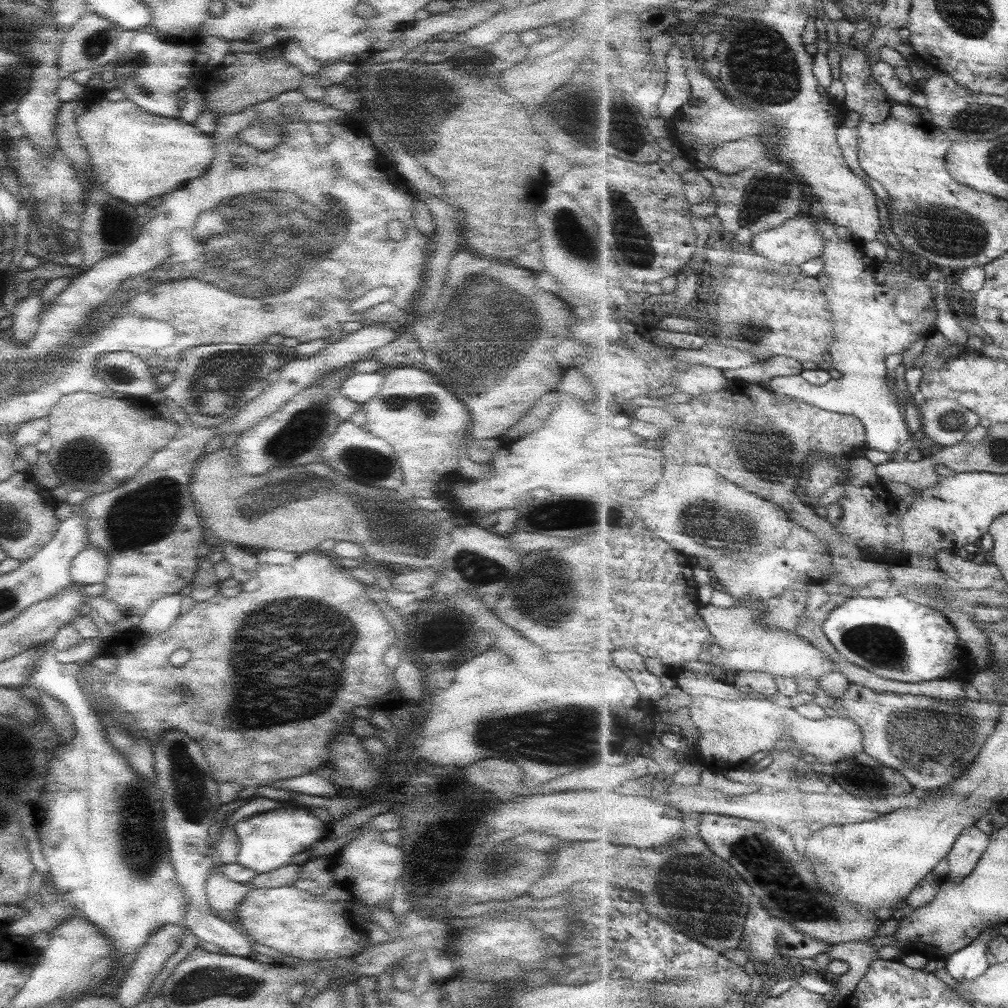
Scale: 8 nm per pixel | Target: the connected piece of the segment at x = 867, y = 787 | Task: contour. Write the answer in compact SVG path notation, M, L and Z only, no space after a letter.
M865 750L837 763L836 780L862 798L904 796L916 789L899 770L885 766Z

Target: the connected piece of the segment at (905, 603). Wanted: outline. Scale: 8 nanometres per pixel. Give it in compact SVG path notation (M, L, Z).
M892 592L886 599L853 596L850 602L847 600L841 604L823 622L822 627L828 638L850 662L889 680L918 683L945 679L954 674L967 679L968 671L973 668L972 660L962 648L957 626L949 616L905 594L896 596L896 592Z

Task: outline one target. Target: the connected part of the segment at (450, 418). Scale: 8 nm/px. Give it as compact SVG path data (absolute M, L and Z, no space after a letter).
M423 366L388 370L382 381L380 392L366 402L367 423L365 426L369 432L383 438L393 446L403 471L403 486L412 494L411 498L434 498L440 493L439 482L444 476L448 474L458 476L458 449L467 438L464 436L466 426L470 426L468 424L470 410L466 406L462 400L458 400L458 396L454 396L442 384L437 376Z

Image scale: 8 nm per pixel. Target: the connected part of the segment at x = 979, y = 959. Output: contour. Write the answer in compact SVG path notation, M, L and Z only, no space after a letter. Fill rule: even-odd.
M988 928L970 947L950 956L946 960L946 969L959 982L972 982L985 975L992 966L988 954L990 943L1000 936L995 928Z

